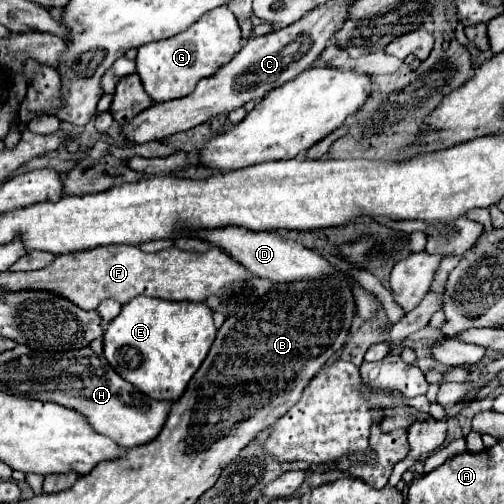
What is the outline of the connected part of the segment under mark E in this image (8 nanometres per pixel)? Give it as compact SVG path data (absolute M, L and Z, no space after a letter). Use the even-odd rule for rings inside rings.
M136 297L104 331L104 357L114 371L156 401L176 401L206 359L216 339L212 311L206 303Z

